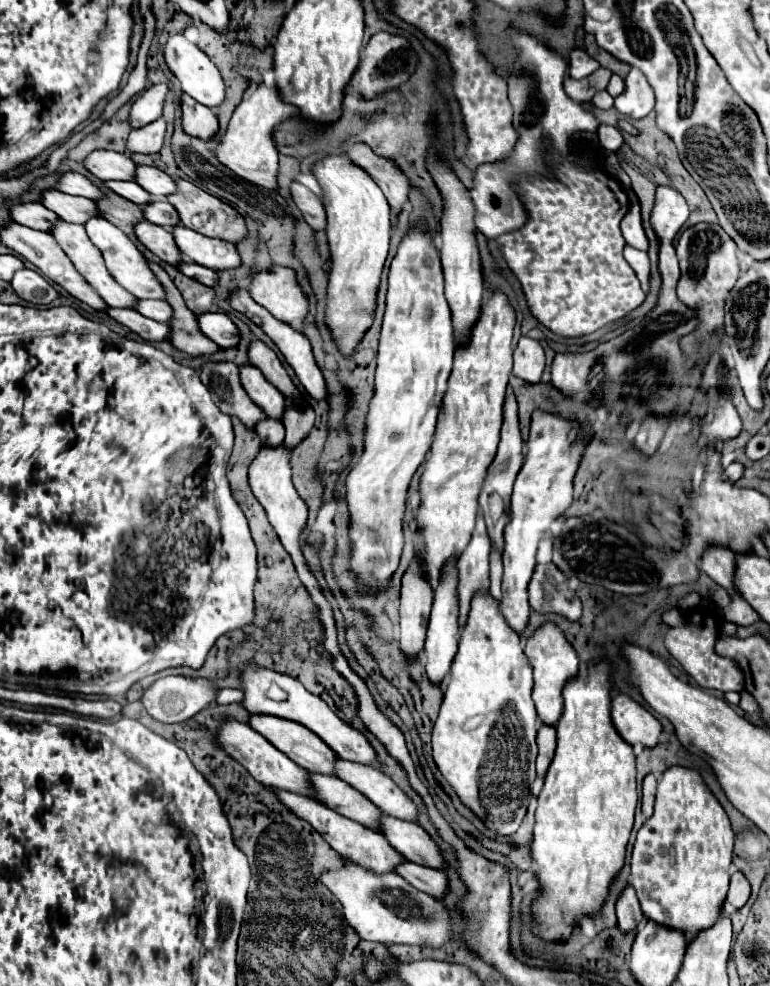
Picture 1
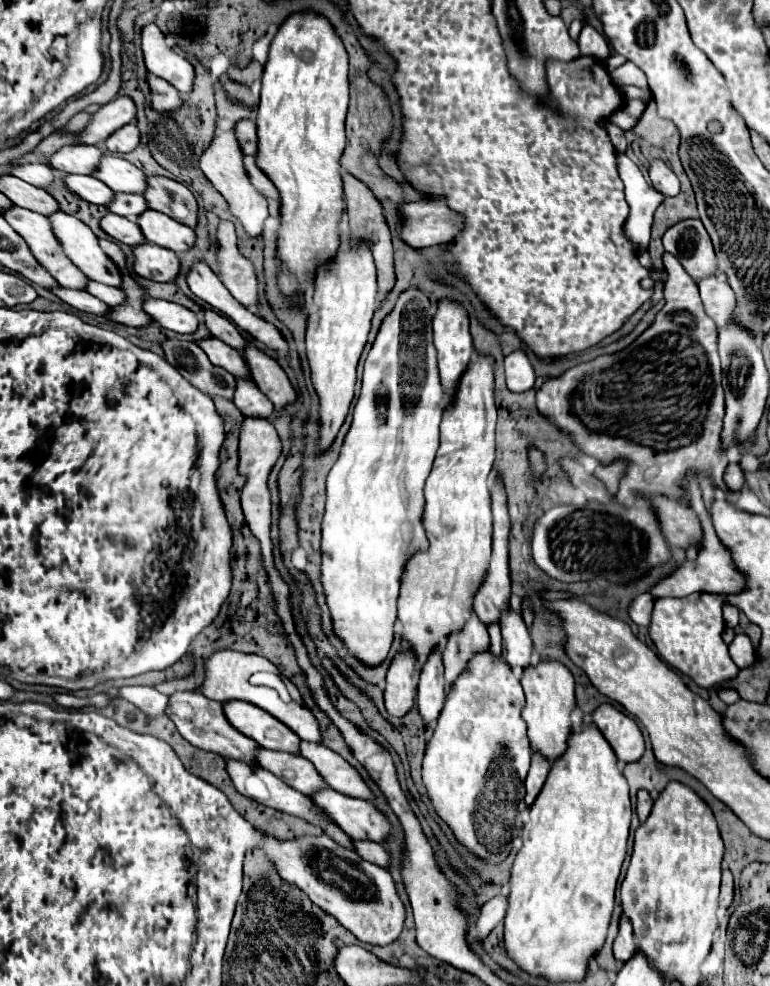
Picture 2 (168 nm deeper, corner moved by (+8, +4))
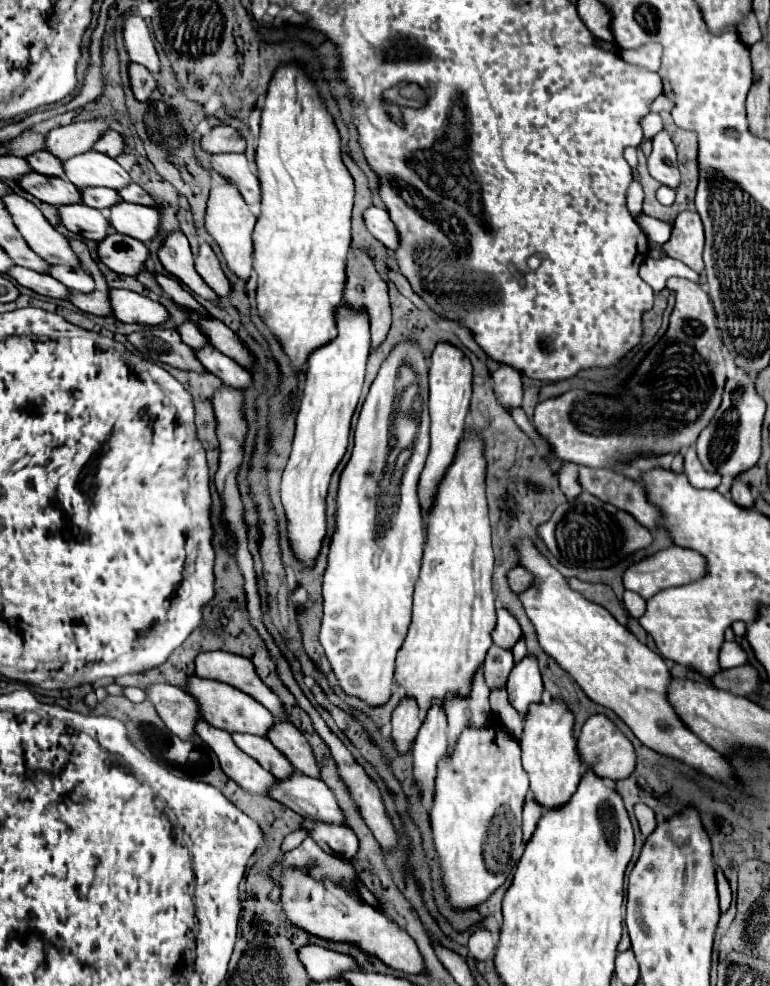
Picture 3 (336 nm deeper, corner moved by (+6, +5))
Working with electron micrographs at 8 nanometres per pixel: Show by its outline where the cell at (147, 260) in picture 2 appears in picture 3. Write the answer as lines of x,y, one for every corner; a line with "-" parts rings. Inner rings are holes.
112,232
98,246
100,260
118,274
138,276
150,266
150,250
144,242

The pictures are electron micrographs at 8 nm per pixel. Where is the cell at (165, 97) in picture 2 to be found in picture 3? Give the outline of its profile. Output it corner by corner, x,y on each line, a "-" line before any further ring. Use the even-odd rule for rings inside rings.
134,62
130,64
130,84
132,84
134,96
140,102
146,102
150,94
156,90
156,78
150,74
150,70

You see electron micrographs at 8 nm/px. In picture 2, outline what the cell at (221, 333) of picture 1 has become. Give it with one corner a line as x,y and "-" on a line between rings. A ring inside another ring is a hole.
148,297
142,309
154,323
174,333
194,333
198,327
198,319
190,309
170,301

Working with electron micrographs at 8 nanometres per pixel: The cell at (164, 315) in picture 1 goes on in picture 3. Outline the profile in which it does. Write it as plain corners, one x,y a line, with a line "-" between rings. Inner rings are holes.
52,266
50,276
56,276
56,280
60,280
64,286
72,288
74,292
94,292
94,278
80,270
80,268
60,268
60,266

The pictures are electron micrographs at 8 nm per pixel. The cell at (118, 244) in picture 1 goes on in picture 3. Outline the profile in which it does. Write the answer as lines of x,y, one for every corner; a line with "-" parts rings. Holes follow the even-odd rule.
4,196
2,200
12,208
12,216
16,216
16,224
20,224
20,232
24,232
24,240
32,244
34,252
50,264
82,268
80,258
70,246
70,238
60,234
36,204
22,196

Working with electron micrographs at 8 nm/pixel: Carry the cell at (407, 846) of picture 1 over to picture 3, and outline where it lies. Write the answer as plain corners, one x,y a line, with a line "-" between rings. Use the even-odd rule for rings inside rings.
294,772
292,778
278,780
270,796
304,818
346,826
346,816
338,806
336,794
320,778
310,778
302,772

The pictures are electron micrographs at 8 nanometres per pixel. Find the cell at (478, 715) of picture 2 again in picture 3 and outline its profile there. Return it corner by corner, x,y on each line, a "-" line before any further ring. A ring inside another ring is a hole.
490,722
488,726
466,726
454,748
438,764
434,798
430,808
430,822
434,832
436,850
444,870
444,884
450,902
456,910
474,908
484,902
512,872
516,860
522,856
522,808
528,792
528,774
520,762
520,742
502,724

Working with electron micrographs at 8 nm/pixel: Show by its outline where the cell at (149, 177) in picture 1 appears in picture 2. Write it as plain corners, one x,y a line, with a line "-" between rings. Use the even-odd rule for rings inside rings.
112,155
100,157
92,177
98,177
98,181
106,183
116,193
144,193
146,189
146,175
126,159

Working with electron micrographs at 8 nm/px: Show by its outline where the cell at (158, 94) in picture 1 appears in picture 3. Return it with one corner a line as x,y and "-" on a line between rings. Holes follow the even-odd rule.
104,118
60,126
46,136
46,148
60,160
68,160
76,154
92,150
106,130
110,130
110,126

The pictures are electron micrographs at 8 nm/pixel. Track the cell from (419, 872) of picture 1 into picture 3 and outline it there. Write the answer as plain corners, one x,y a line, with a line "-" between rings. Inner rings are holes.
306,820
304,822
304,828
310,830
310,836
316,842
328,846
332,852
336,852
338,856
342,856
346,860
352,860
356,856
356,852
358,852
360,842
358,842
356,834
348,826

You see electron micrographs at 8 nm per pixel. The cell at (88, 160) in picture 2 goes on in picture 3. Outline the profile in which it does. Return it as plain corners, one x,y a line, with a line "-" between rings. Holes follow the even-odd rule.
48,150
34,152
32,156
28,156
28,162
32,164
34,172
46,174
46,176
64,176
64,162
54,154
50,154

